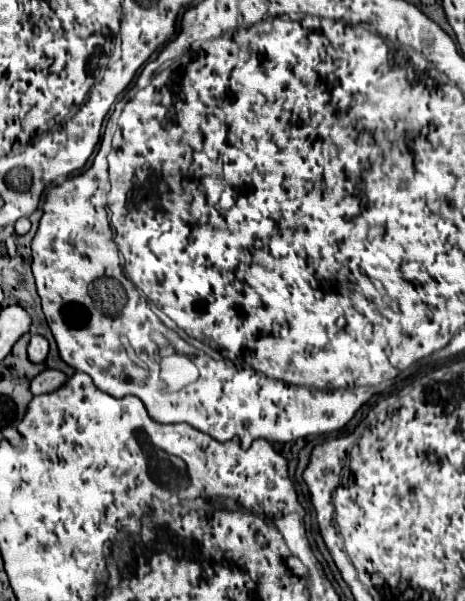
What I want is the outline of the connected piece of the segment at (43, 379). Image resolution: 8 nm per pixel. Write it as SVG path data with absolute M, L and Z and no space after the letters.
M47 368L43 370L39 376L35 376L31 380L31 392L33 394L47 394L47 392L53 392L57 388L61 388L61 384L65 384L65 374L61 370L53 370L53 368Z

